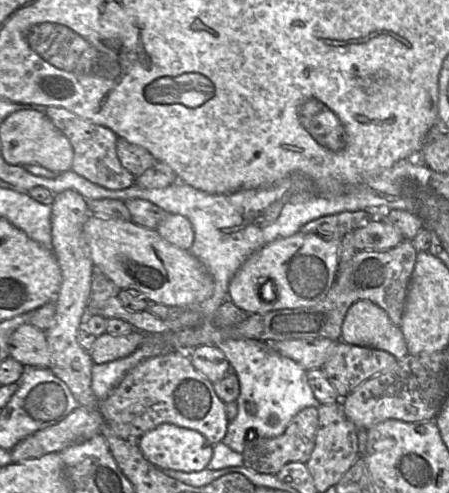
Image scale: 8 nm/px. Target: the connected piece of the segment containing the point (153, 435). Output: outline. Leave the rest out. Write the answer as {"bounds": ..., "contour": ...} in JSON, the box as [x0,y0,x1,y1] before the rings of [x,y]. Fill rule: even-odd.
{"bounds":[137,423,213,473],"contour":[[[163,423],[146,432],[137,440],[144,457],[159,469],[186,473],[205,469],[213,455],[213,445],[199,432],[174,424]]]}

